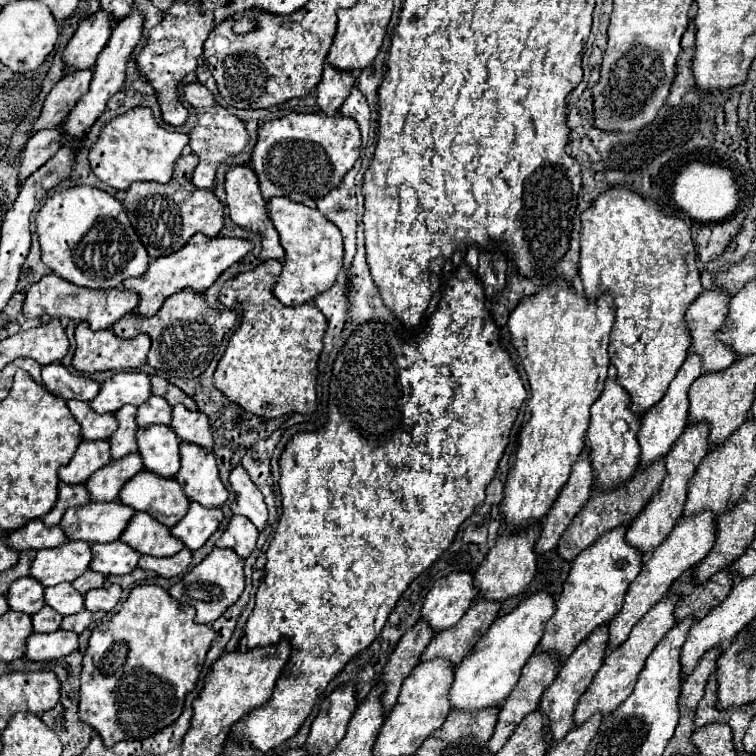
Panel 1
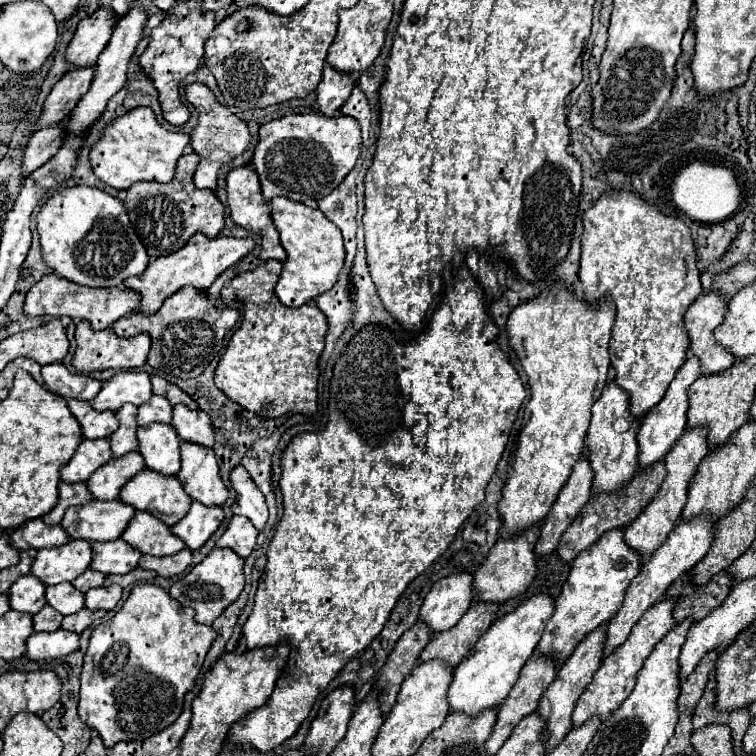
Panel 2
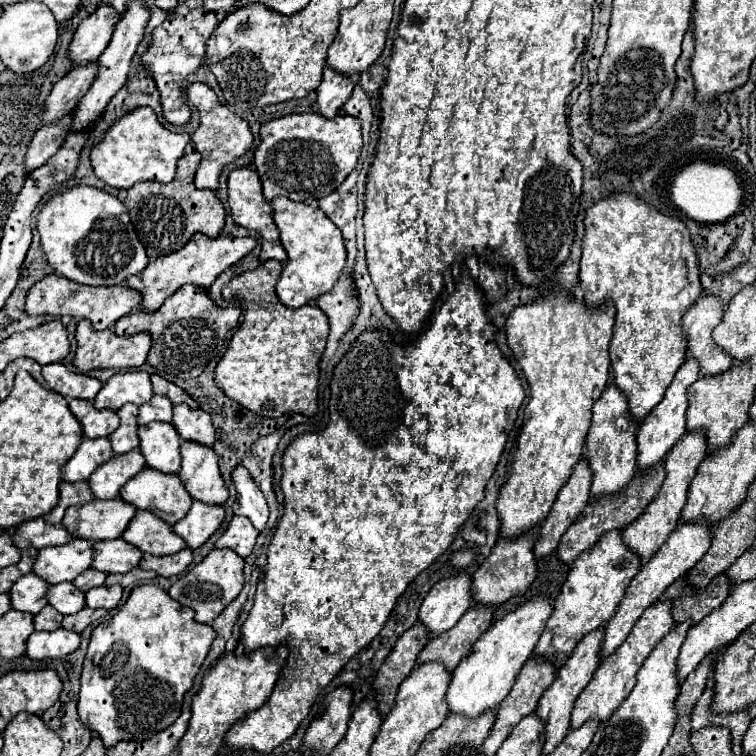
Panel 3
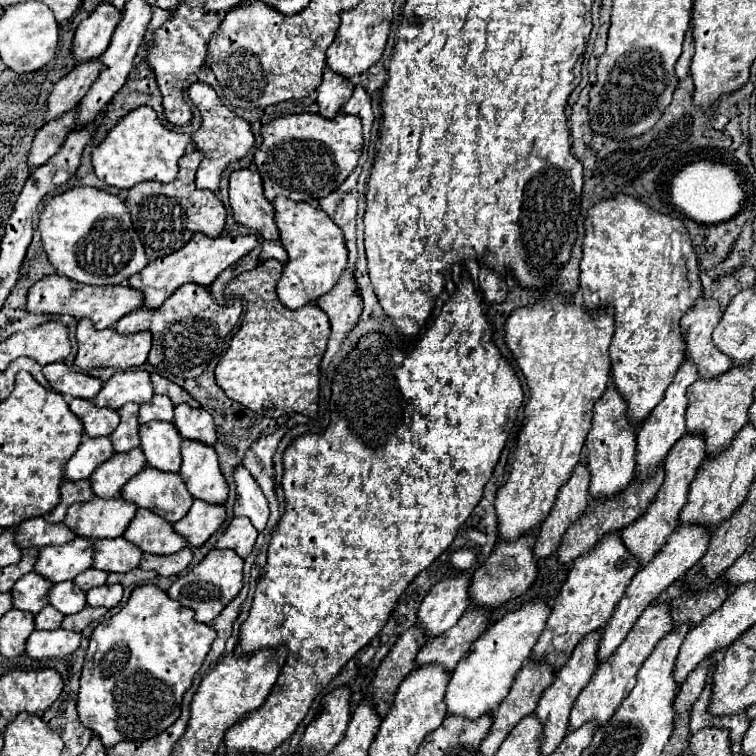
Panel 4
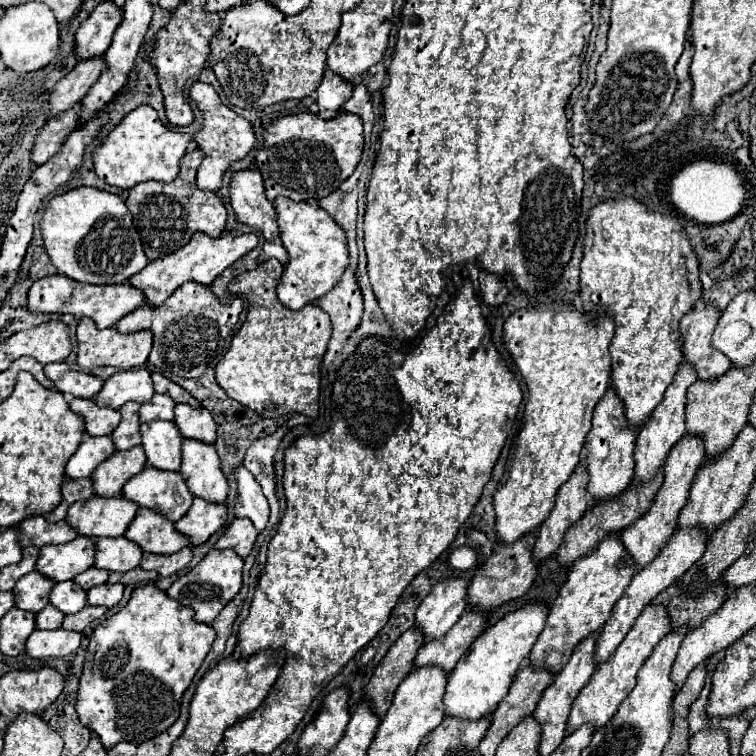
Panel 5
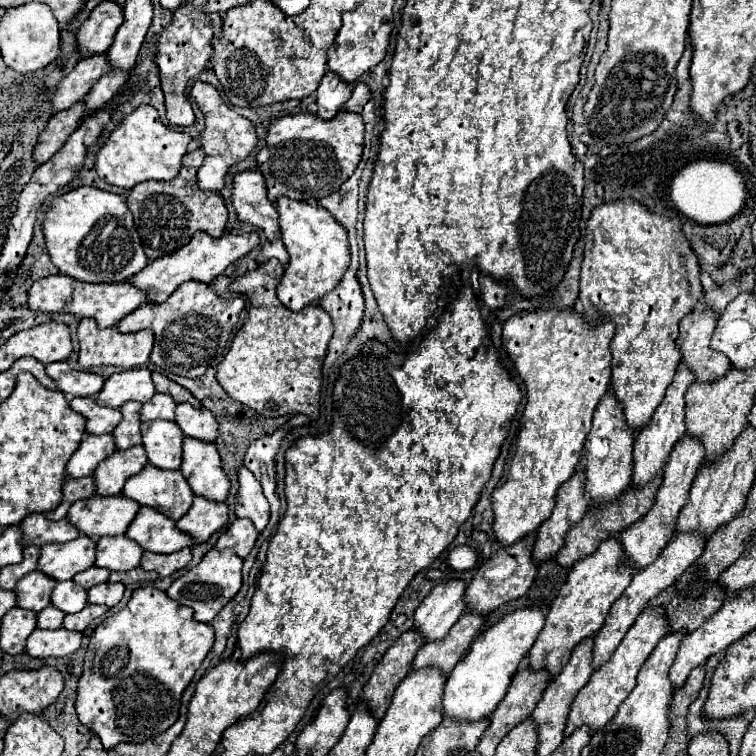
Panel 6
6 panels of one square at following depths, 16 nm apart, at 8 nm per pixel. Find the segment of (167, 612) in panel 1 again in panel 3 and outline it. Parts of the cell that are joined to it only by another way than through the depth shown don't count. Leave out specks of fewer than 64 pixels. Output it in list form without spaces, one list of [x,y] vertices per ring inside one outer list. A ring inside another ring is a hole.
[[[154,584],[136,586],[126,604],[108,620],[94,628],[90,646],[84,658],[84,670],[80,676],[78,714],[80,720],[102,738],[104,746],[114,746],[122,740],[148,740],[156,732],[162,732],[176,722],[182,708],[184,694],[192,688],[208,648],[216,632],[212,626],[198,624],[192,608],[186,608],[172,600],[168,592]]]

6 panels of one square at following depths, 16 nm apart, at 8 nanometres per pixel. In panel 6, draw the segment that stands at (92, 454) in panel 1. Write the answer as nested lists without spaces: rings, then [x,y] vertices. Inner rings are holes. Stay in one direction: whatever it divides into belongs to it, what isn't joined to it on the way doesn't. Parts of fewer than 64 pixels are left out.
[[[86,434],[84,440],[80,442],[78,450],[72,454],[72,458],[70,458],[68,466],[66,466],[66,472],[72,478],[88,476],[114,450],[116,450],[116,444],[114,444],[114,438],[110,434],[100,434],[100,436]]]

